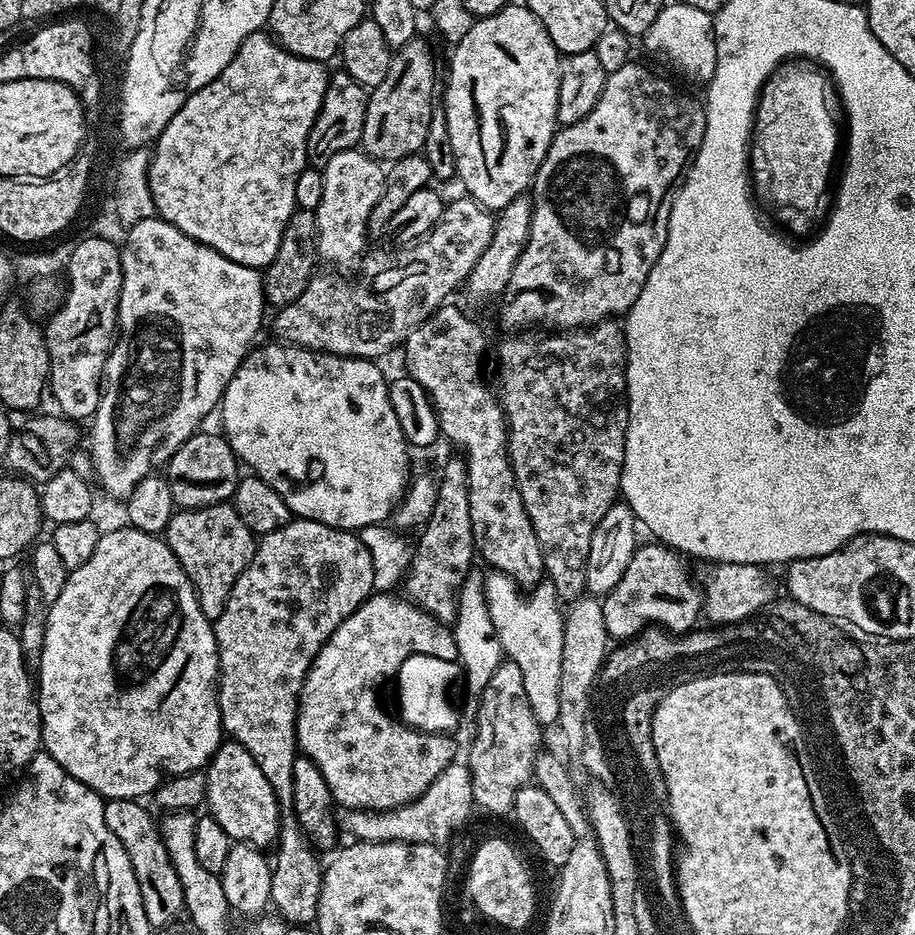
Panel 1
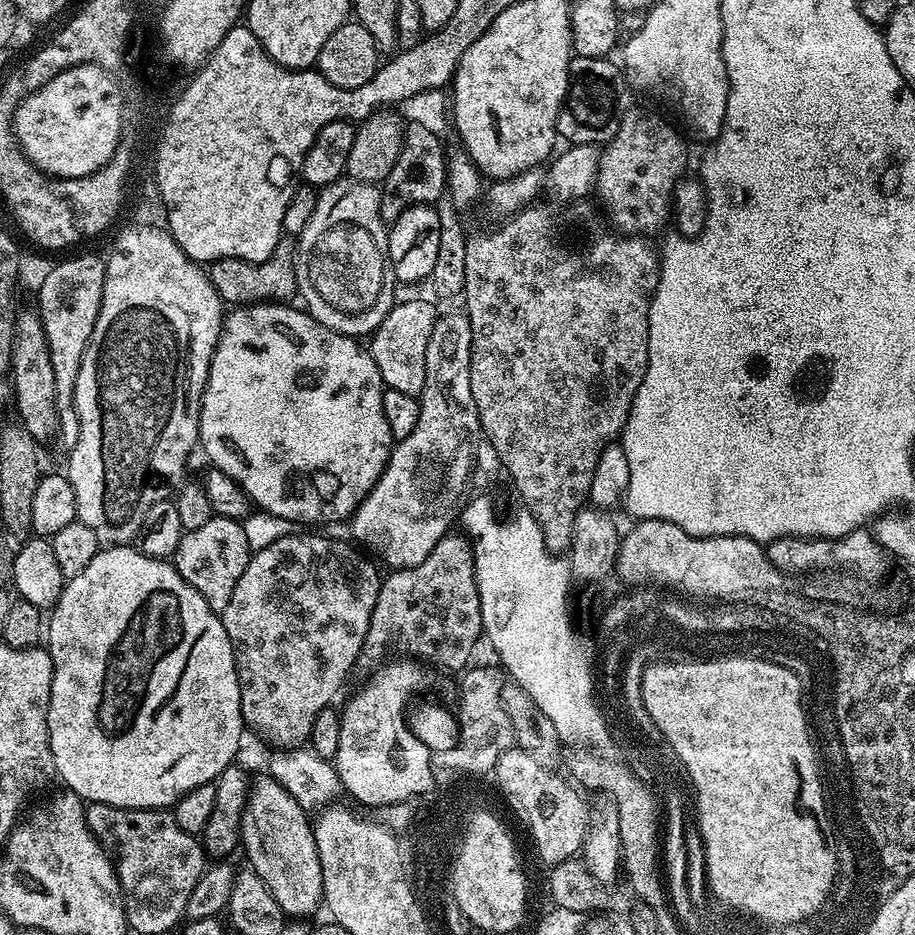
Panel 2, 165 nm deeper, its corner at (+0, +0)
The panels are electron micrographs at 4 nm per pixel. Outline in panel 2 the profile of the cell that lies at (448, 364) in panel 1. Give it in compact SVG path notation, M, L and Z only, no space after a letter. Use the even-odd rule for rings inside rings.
M404 298L401 304L392 304L386 318L371 333L370 351L378 370L382 374L385 385L394 390L402 390L402 394L419 397L424 388L426 378L426 342L430 342L434 321L434 305L430 302Z

